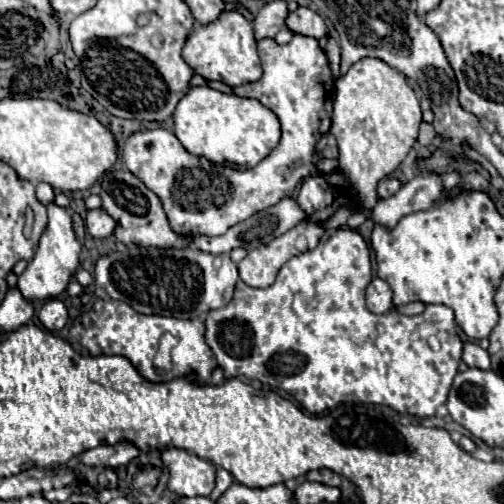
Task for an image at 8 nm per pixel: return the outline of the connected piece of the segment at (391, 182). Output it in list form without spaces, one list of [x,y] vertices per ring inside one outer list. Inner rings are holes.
[[[386,178],[386,180],[382,180],[382,182],[378,184],[378,196],[380,196],[380,198],[388,198],[388,196],[392,196],[398,188],[400,188],[400,182],[398,182],[398,180]]]

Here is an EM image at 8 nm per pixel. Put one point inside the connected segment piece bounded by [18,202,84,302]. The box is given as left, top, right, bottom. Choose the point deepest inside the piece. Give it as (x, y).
(48, 274)

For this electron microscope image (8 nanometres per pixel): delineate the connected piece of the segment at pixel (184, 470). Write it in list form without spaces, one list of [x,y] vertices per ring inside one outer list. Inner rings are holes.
[[[170,448],[162,452],[164,464],[170,468],[168,490],[178,496],[210,496],[216,486],[216,466],[186,450]]]

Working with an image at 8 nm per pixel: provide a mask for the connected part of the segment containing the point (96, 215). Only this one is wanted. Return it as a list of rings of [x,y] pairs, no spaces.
[[[102,208],[88,210],[88,214],[86,214],[86,230],[88,230],[88,234],[92,238],[106,238],[106,236],[110,236],[114,226],[116,226],[116,222]]]

